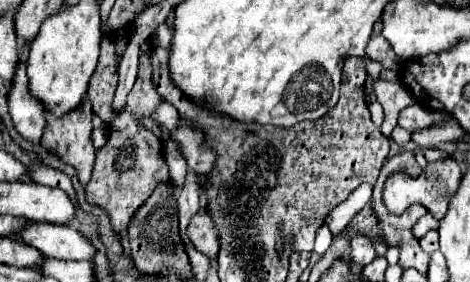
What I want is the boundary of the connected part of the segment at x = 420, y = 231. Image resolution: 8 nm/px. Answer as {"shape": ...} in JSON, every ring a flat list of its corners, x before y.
{"shape":[[429,213,425,215,425,217,421,217,415,225,413,225,413,237,417,237,417,239,421,239,427,231,437,231,437,225,439,225,439,221,435,221]]}

